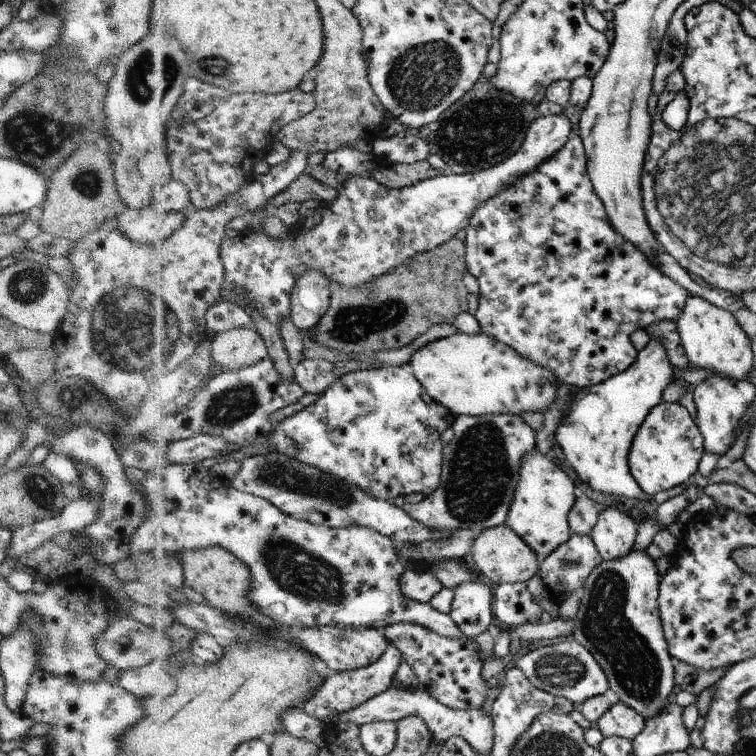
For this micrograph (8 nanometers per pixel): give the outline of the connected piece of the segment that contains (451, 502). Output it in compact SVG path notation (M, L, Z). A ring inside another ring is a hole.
M486 414L484 416L457 415L451 426L454 438L444 448L444 462L441 466L441 484L432 494L416 504L403 504L408 516L432 530L468 529L479 535L482 531L504 525L508 508L518 486L520 460L534 450L534 432L518 414Z

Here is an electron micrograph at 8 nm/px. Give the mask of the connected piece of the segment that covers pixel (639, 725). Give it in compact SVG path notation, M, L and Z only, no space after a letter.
M618 701L600 716L595 725L603 737L624 737L632 740L644 730L644 718L633 707Z

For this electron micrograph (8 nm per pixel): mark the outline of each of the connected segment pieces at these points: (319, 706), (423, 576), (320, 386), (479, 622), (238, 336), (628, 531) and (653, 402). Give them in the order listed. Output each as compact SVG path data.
M390 641L390 648L385 656L376 664L367 667L366 670L358 669L337 672L329 676L322 684L322 688L316 692L316 696L312 700L308 700L308 706L306 706L305 711L309 715L318 718L318 720L328 723L330 718L338 718L340 714L356 710L356 708L362 706L368 700L372 700L375 696L393 687L392 684L394 684L394 678L396 678L400 666L402 666L402 660L402 650L398 648L397 644Z
M405 567L402 577L402 594L414 602L429 603L444 588L431 571Z
M308 359L295 367L296 379L308 394L323 395L337 380L336 363Z
M477 576L472 582L462 582L453 590L453 601L449 612L450 618L461 628L468 638L476 638L478 634L486 632L492 624L492 588Z
M236 328L212 338L212 356L226 371L256 366L269 357L269 346L255 328Z
M614 506L600 507L600 514L592 532L592 542L602 560L618 560L632 550L636 542L636 524L630 516Z
M650 336L648 344L637 354L637 360L624 373L610 377L608 381L598 383L581 389L574 397L572 408L562 416L555 430L554 442L558 443L566 460L574 468L582 482L587 482L592 490L602 492L606 496L626 496L626 498L638 498L641 501L650 501L648 496L630 474L629 452L632 440L636 432L640 430L640 424L646 420L646 416L652 408L663 401L664 389L672 380L672 366L668 362L668 356L662 348L662 344Z

